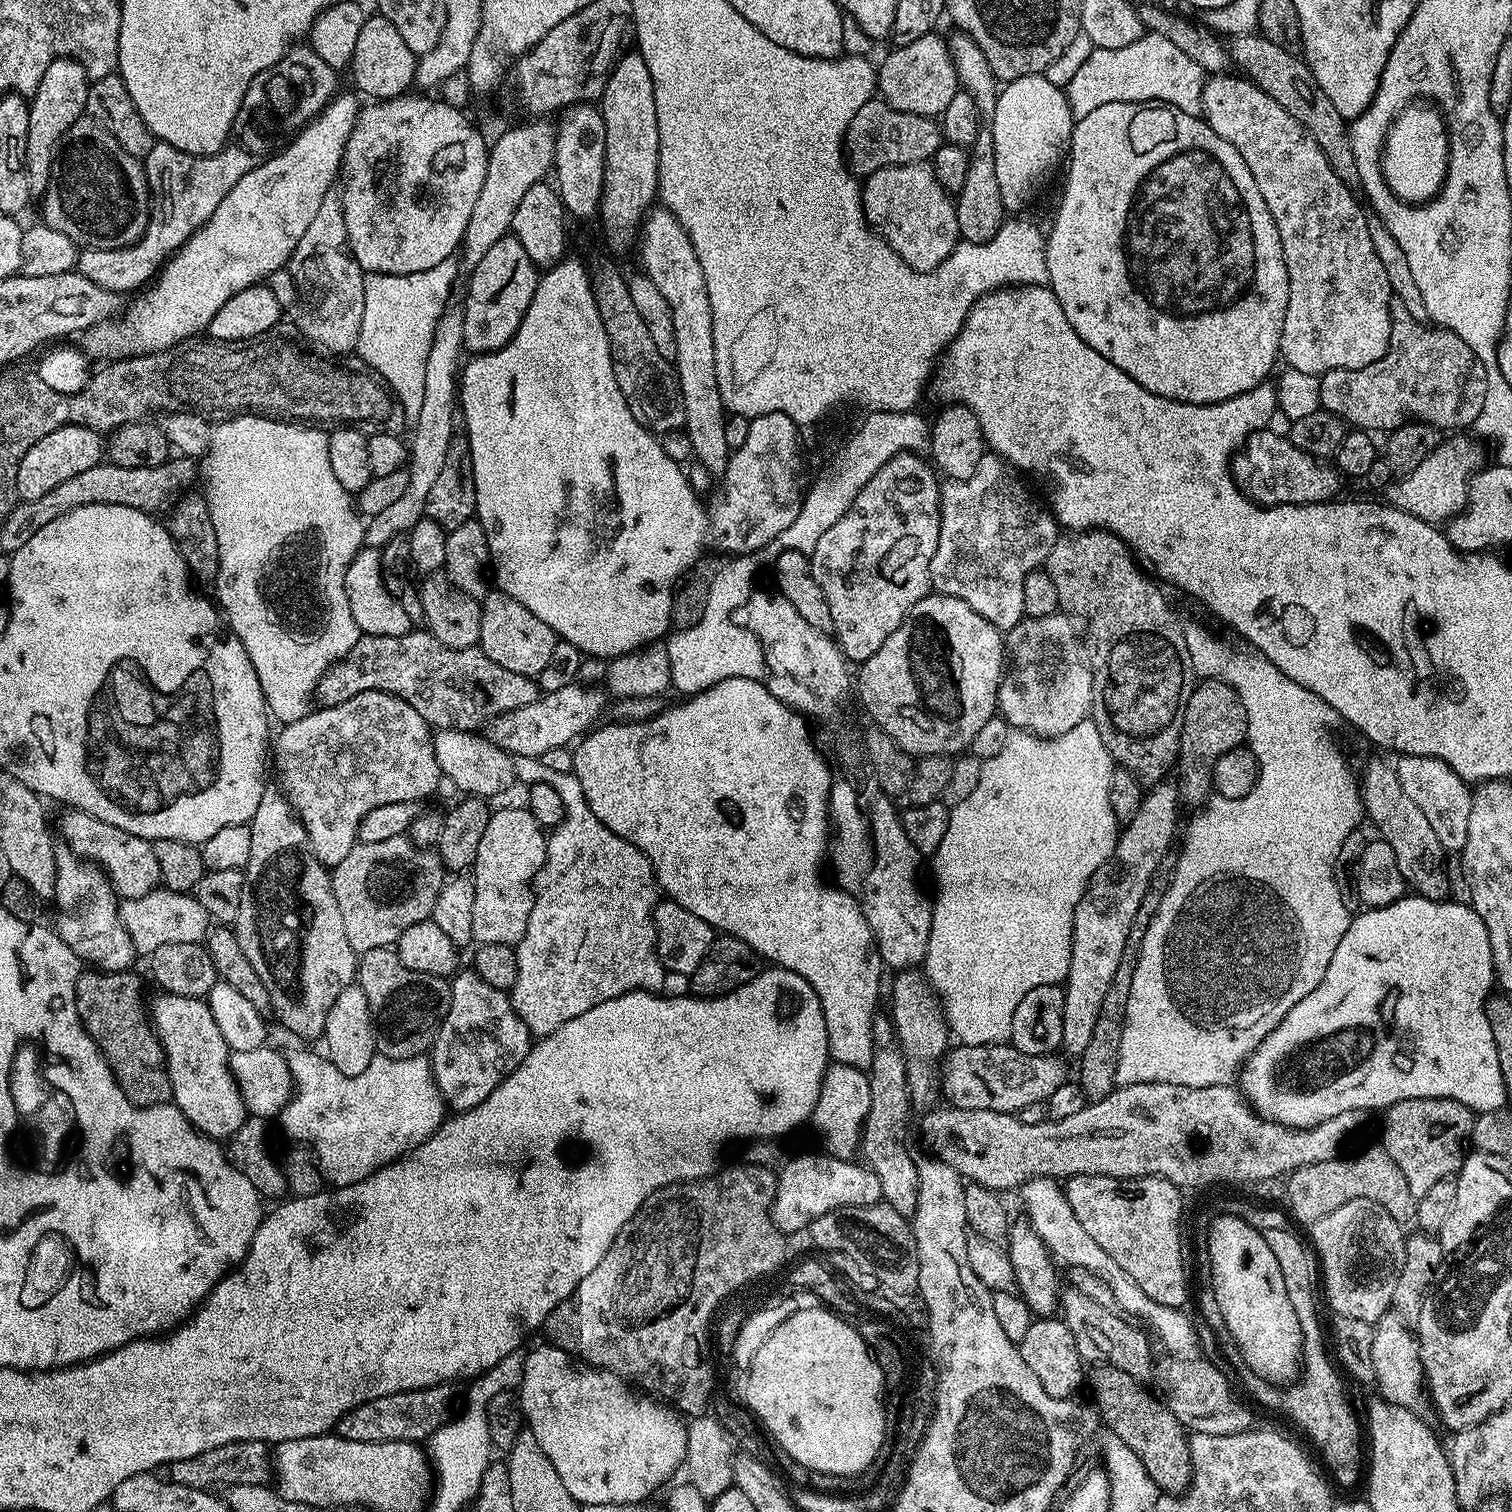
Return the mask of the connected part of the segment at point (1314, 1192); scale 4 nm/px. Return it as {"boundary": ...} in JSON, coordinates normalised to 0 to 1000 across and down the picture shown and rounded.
{"boundary":[[[915,759],[905,759],[897,765],[890,764],[880,769],[869,769],[866,771],[861,771],[851,778],[852,799],[854,806],[862,811],[872,808],[872,806],[877,806],[885,798],[890,798],[896,792],[903,792],[906,795],[911,795],[919,806],[922,806],[927,811],[931,811],[937,806],[937,795],[938,792],[933,790],[933,784],[927,777],[927,774],[922,771],[922,766],[916,762]]]}

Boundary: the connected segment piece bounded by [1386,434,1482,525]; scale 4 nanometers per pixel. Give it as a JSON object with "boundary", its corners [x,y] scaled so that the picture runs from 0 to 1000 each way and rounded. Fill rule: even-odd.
{"boundary":[[[963,287],[961,291],[956,290],[932,315],[925,315],[917,323],[917,333],[928,339],[935,340],[944,347],[952,347],[968,338],[971,332],[971,318],[979,309],[979,299],[970,291],[970,288]]]}

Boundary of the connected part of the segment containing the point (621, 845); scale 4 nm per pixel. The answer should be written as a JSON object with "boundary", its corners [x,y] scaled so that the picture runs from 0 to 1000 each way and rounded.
{"boundary":[[[354,500],[341,501],[339,506],[341,510],[341,516],[343,518],[345,517],[345,519],[349,520],[356,517],[361,517],[364,520],[366,520],[366,522],[369,522],[369,526],[372,528],[372,533],[374,533],[373,543],[362,551],[362,562],[361,562],[360,572],[354,579],[351,610],[348,610],[348,618],[345,618],[345,620],[340,626],[341,636],[343,636],[343,647],[337,655],[339,665],[343,671],[343,673],[345,673],[345,676],[348,676],[348,679],[352,683],[353,686],[359,687],[366,684],[366,681],[369,681],[369,679],[377,676],[377,673],[382,673],[382,671],[388,671],[388,668],[390,668],[398,663],[403,663],[403,660],[409,660],[415,656],[431,656],[434,657],[437,655],[440,641],[434,630],[434,613],[431,609],[431,603],[435,597],[435,585],[434,579],[431,577],[431,571],[427,567],[425,562],[419,560],[416,556],[409,554],[409,552],[406,552],[406,549],[400,546],[394,540],[393,536],[390,536],[390,530],[388,530],[388,525],[385,525],[385,517],[382,517],[380,512],[378,511],[369,512],[367,509],[363,509],[362,507],[358,507],[358,504]]]}

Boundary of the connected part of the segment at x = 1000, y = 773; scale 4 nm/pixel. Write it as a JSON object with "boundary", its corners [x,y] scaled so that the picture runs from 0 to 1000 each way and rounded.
{"boundary":[[[722,475],[713,478],[710,483],[695,488],[688,488],[683,486],[682,484],[670,483],[668,488],[665,488],[664,495],[657,499],[657,501],[649,505],[647,520],[644,525],[642,525],[642,528],[636,530],[629,532],[626,552],[623,552],[620,562],[615,566],[616,577],[619,579],[619,595],[618,595],[616,598],[615,623],[612,623],[612,634],[610,643],[616,651],[616,655],[622,661],[629,685],[634,690],[642,692],[667,690],[671,679],[671,668],[673,668],[673,663],[676,663],[676,660],[679,660],[679,657],[681,657],[684,652],[701,651],[706,646],[712,600],[720,588],[721,581],[725,577],[726,573],[729,573],[734,567],[738,559],[739,543],[734,533],[734,515],[736,507],[735,499],[731,496],[729,485],[726,485],[726,480]]]}

